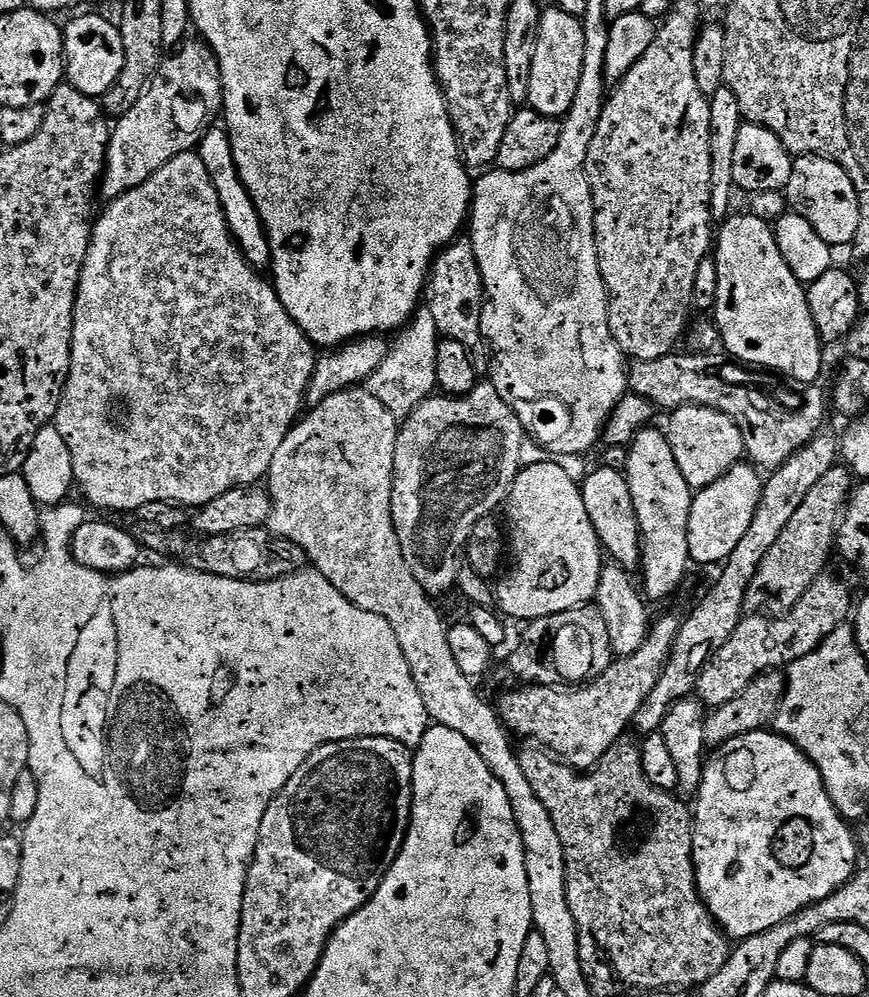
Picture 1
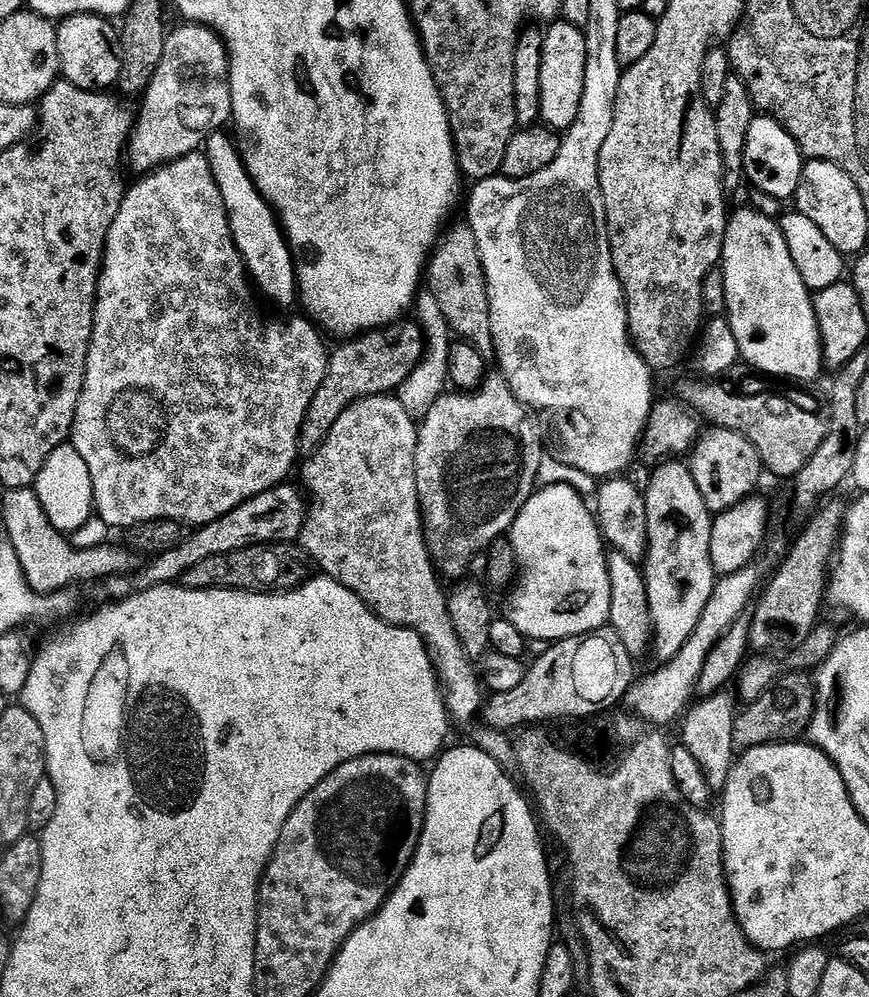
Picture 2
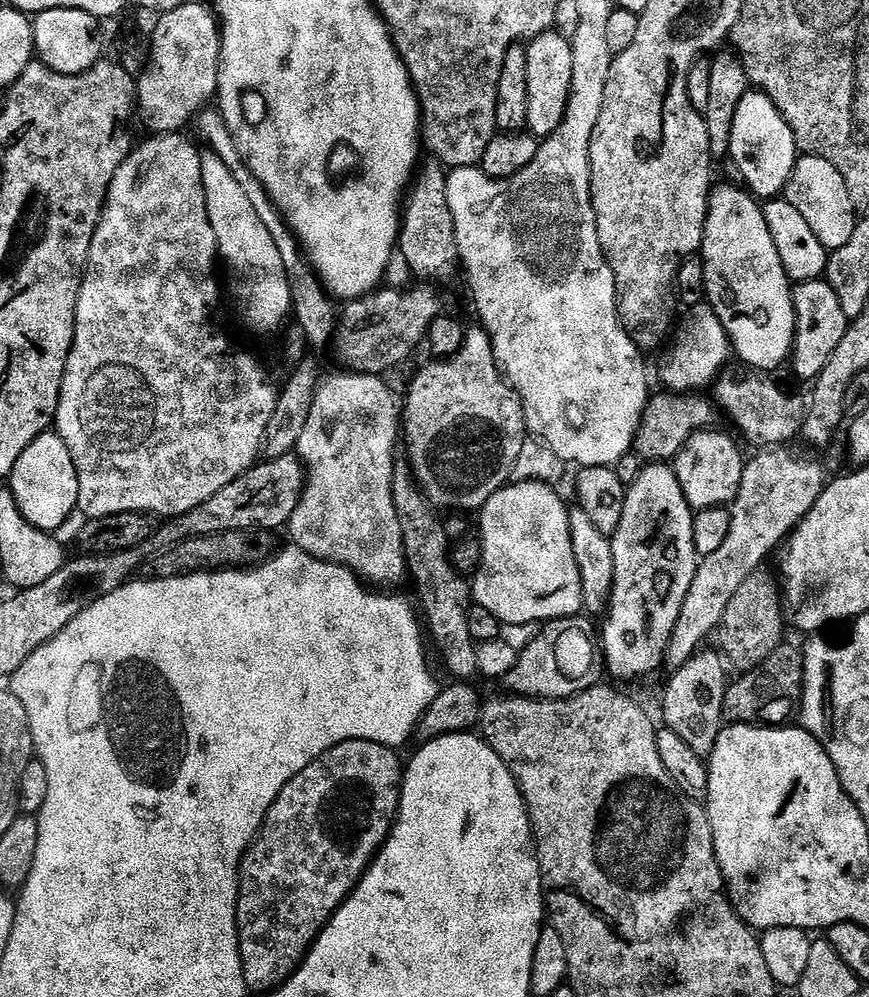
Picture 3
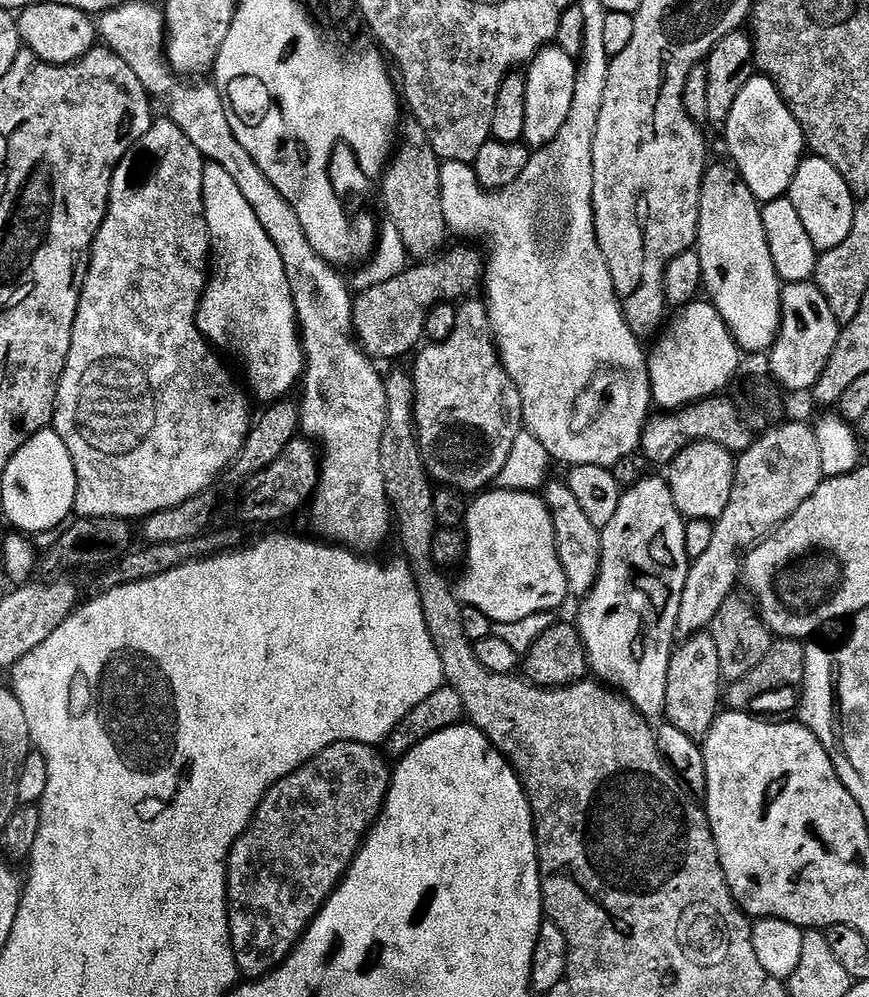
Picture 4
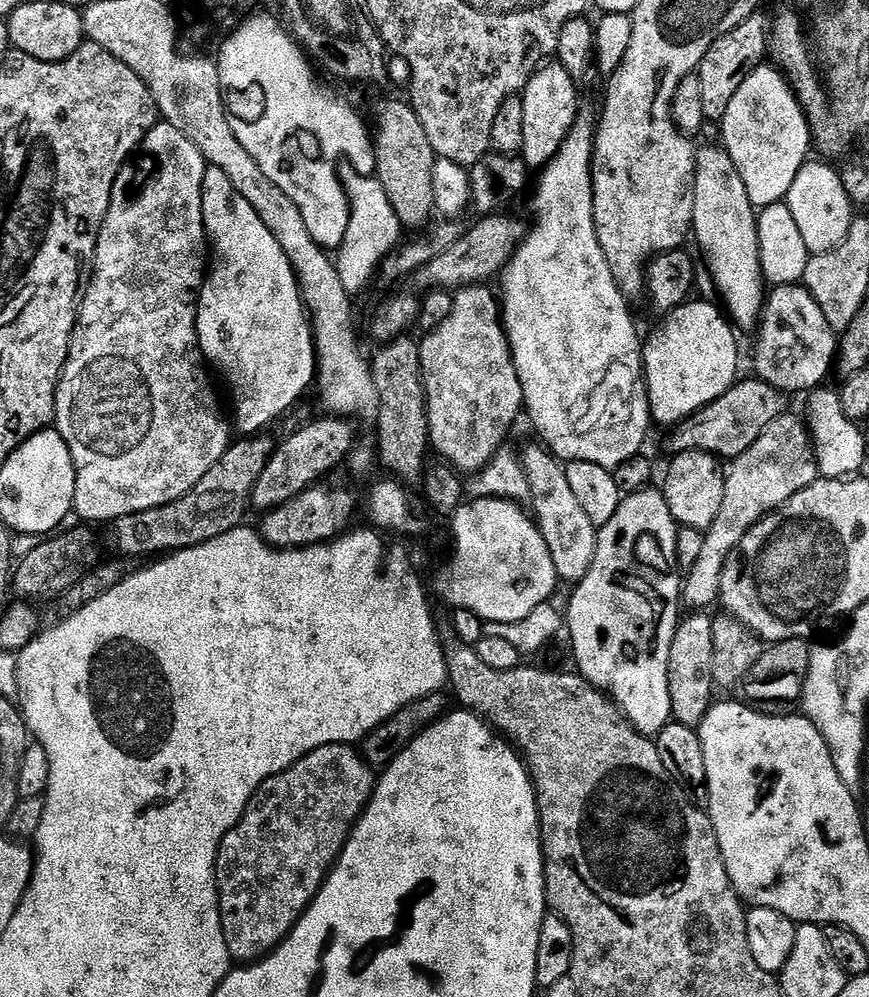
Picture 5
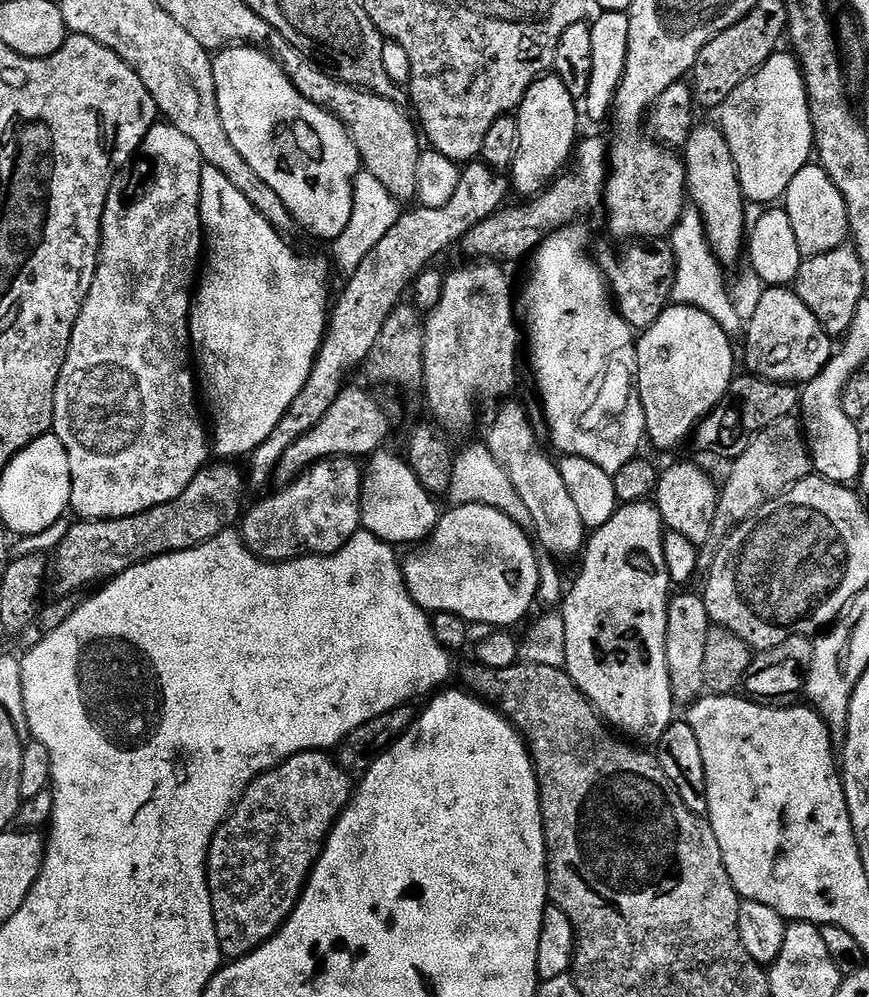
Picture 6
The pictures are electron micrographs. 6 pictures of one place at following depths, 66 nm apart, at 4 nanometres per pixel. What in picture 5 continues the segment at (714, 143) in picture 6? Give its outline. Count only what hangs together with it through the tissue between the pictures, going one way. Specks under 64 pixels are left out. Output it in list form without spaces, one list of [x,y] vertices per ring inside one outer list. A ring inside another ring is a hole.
[[[701,147],[696,153],[692,219],[694,240],[696,236],[701,250],[704,251],[708,272],[724,298],[723,307],[737,325],[738,323],[755,325],[761,318],[761,309],[766,299],[766,279],[760,263],[757,217],[757,209],[747,196],[742,174],[731,160],[726,148]]]

